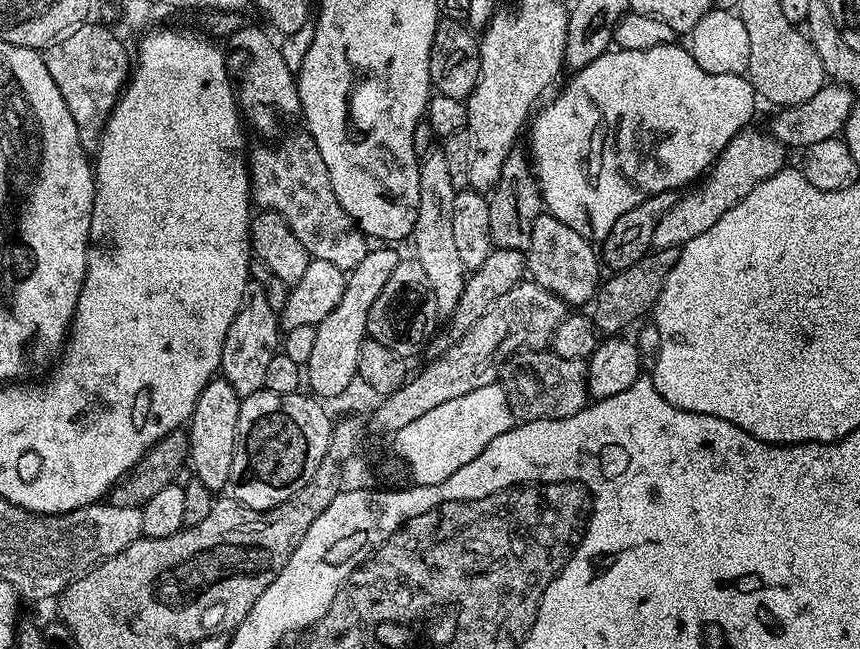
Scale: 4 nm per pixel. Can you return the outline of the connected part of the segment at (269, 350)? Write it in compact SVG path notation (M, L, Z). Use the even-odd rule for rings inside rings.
M250 282L244 291L244 303L240 305L238 314L234 314L234 322L230 322L230 330L226 330L226 342L222 342L222 358L219 375L240 397L246 397L261 391L266 382L266 370L270 358L278 355L282 344L282 329L278 314L266 302L266 294L262 286Z

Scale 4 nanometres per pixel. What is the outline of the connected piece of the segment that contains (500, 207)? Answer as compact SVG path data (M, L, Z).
M513 147L511 154L502 162L502 174L496 187L488 196L490 214L490 238L493 245L506 250L518 250L527 253L530 246L530 234L537 218L545 211L544 199L540 193L540 184L536 181L536 169L529 153Z

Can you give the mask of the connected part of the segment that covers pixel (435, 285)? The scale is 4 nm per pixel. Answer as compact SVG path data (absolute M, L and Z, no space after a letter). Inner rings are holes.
M433 150L419 161L420 173L418 214L412 227L410 243L416 247L414 258L422 266L426 278L430 282L430 290L434 290L436 310L441 317L452 315L454 306L458 306L458 298L462 298L466 269L462 258L458 258L458 249L454 243L454 218L452 207L458 189L450 182L450 165L446 163L443 150Z

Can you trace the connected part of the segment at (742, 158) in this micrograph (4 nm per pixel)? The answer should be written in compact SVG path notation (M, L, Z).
M756 126L745 128L720 151L719 158L703 177L702 183L696 186L701 188L693 187L685 191L676 204L670 206L666 214L662 214L662 222L658 222L658 227L654 229L653 249L680 248L690 242L690 238L698 238L698 234L710 230L710 226L714 226L714 222L718 222L718 218L722 218L726 210L738 206L738 202L742 202L742 198L746 198L746 194L750 194L754 186L766 182L766 178L785 168L784 152L786 153L785 145L779 144L771 131L759 132Z

